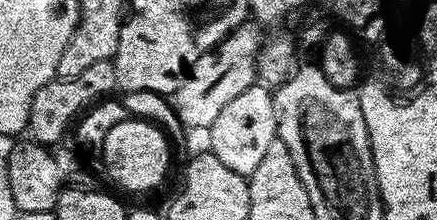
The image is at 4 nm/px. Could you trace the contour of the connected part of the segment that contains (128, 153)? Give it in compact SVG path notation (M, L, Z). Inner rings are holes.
M128 119L112 127L105 135L101 150L103 165L107 173L123 189L131 193L147 193L155 189L167 177L171 169L172 142L168 134L158 124L148 120Z

